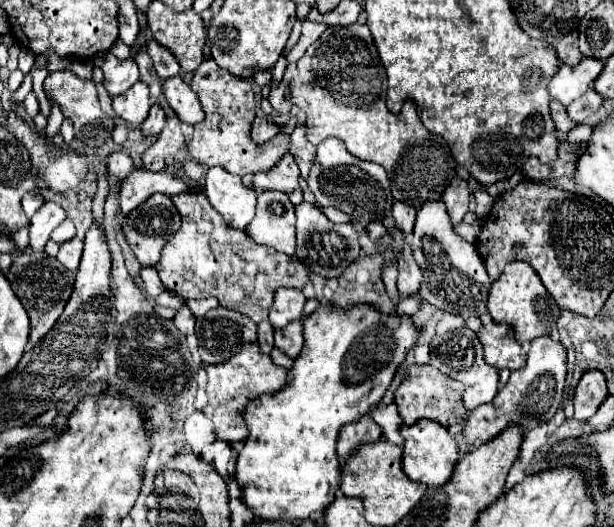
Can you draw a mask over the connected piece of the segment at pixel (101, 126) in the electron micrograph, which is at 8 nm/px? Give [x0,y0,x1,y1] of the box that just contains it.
[44,71,114,147]

